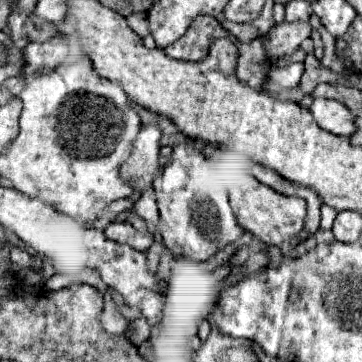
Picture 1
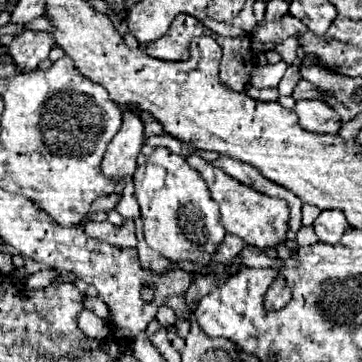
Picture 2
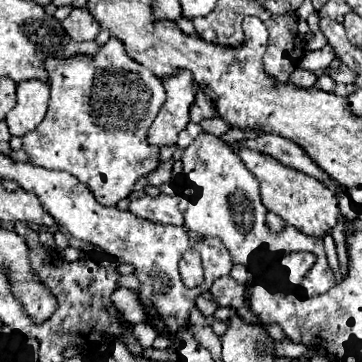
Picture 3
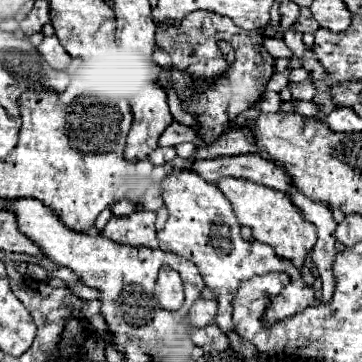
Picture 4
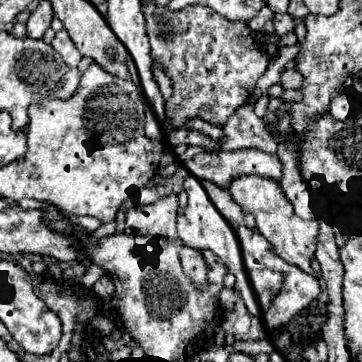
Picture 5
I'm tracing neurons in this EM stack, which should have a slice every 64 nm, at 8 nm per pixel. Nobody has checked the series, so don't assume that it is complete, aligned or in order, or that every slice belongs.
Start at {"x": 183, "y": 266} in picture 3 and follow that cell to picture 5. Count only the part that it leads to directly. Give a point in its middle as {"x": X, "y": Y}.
{"x": 194, "y": 264}

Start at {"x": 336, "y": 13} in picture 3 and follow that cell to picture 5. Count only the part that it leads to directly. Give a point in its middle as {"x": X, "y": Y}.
{"x": 298, "y": 10}

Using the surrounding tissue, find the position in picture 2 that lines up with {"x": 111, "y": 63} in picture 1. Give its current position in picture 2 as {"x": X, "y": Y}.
{"x": 93, "y": 62}

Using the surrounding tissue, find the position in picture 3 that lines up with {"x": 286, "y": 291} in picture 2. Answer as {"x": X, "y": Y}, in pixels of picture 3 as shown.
{"x": 328, "y": 274}

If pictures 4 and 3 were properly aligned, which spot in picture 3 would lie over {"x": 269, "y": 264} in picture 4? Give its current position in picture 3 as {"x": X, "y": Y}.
{"x": 293, "y": 245}

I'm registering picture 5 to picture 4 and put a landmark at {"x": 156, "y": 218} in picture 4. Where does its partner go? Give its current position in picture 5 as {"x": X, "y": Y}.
{"x": 176, "y": 207}

